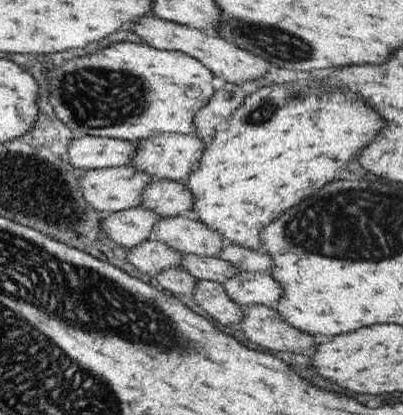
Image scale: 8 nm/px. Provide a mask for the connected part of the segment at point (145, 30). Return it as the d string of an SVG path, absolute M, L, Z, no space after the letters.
M143 17L135 25L137 25L137 35L143 41L147 41L149 47L157 50L186 53L189 57L194 57L201 65L205 65L213 76L220 77L226 82L243 83L271 74L270 64L265 59L261 59L261 56L245 51L245 49L239 49L233 43L229 43L229 41L210 32L179 25L173 21L161 21L161 19L155 19L155 17Z

